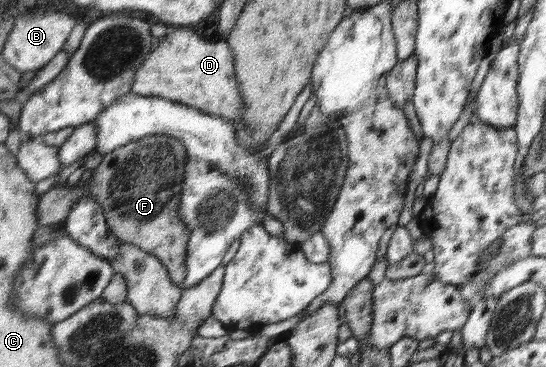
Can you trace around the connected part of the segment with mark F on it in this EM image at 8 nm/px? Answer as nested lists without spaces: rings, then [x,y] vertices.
[[[151,134],[114,150],[104,155],[102,163],[96,168],[94,179],[87,187],[74,187],[68,184],[55,186],[50,191],[43,194],[41,206],[39,206],[39,222],[41,226],[50,226],[49,232],[56,232],[64,227],[75,208],[75,203],[79,202],[85,196],[93,195],[97,202],[101,203],[108,219],[111,229],[121,241],[139,246],[147,252],[158,256],[167,266],[171,274],[171,279],[182,289],[185,286],[185,279],[189,273],[188,254],[193,231],[187,227],[187,222],[181,217],[181,202],[183,202],[184,180],[186,175],[186,166],[191,156],[188,155],[188,147],[180,139],[169,134]]]

